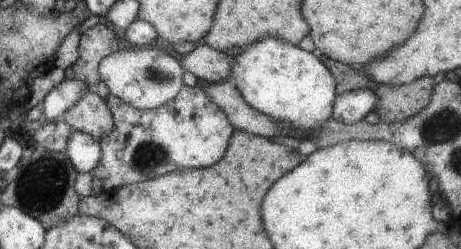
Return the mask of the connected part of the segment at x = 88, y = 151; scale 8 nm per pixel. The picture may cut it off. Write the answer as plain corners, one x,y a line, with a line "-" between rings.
78,130
70,134
65,151
78,172
91,173
99,167
103,157
100,141

